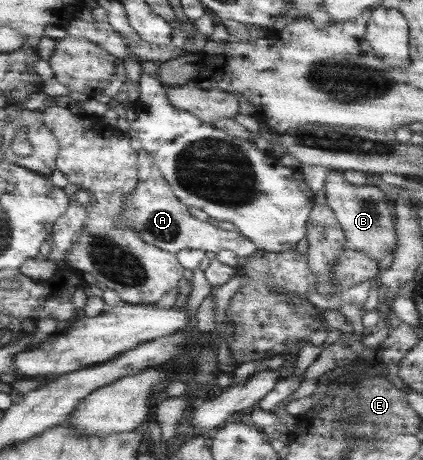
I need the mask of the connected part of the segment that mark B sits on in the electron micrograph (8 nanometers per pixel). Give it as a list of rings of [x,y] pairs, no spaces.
[[[338,169],[328,170],[322,187],[325,195],[325,202],[331,208],[343,236],[346,246],[367,258],[379,260],[392,252],[397,244],[395,235],[395,219],[392,214],[391,204],[387,200],[385,190],[376,185],[353,185],[343,180],[342,172]]]

